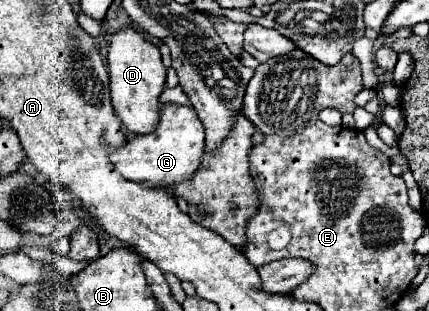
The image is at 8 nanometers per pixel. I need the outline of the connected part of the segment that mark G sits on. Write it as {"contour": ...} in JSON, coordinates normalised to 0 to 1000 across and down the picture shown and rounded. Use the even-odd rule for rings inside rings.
{"contour":[[[380,334],[375,392],[361,424],[338,437],[301,437],[296,463],[259,489],[259,514],[282,566],[347,592],[347,605],[399,605],[403,592],[450,572],[450,553],[469,540],[469,502],[478,495],[478,412],[459,360],[441,341]]]}

